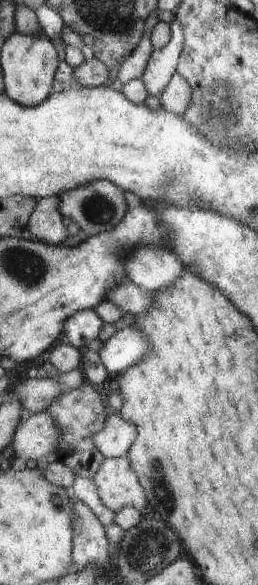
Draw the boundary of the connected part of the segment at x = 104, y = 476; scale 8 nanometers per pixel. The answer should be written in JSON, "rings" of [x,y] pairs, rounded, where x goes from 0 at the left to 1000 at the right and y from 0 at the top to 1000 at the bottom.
{"rings":[[[492,778],[399,786],[384,807],[357,819],[391,858],[446,877],[488,865],[543,874],[578,862],[531,807]]]}

